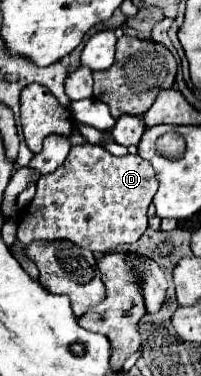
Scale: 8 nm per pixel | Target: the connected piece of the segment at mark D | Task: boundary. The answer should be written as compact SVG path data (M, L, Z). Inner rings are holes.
M77 144L71 146L65 162L51 174L37 180L37 194L29 206L25 206L17 216L17 240L21 244L31 244L33 240L69 240L77 246L91 250L93 254L113 252L121 244L137 242L147 228L147 208L157 192L157 178L153 166L139 156L113 156L103 146Z

